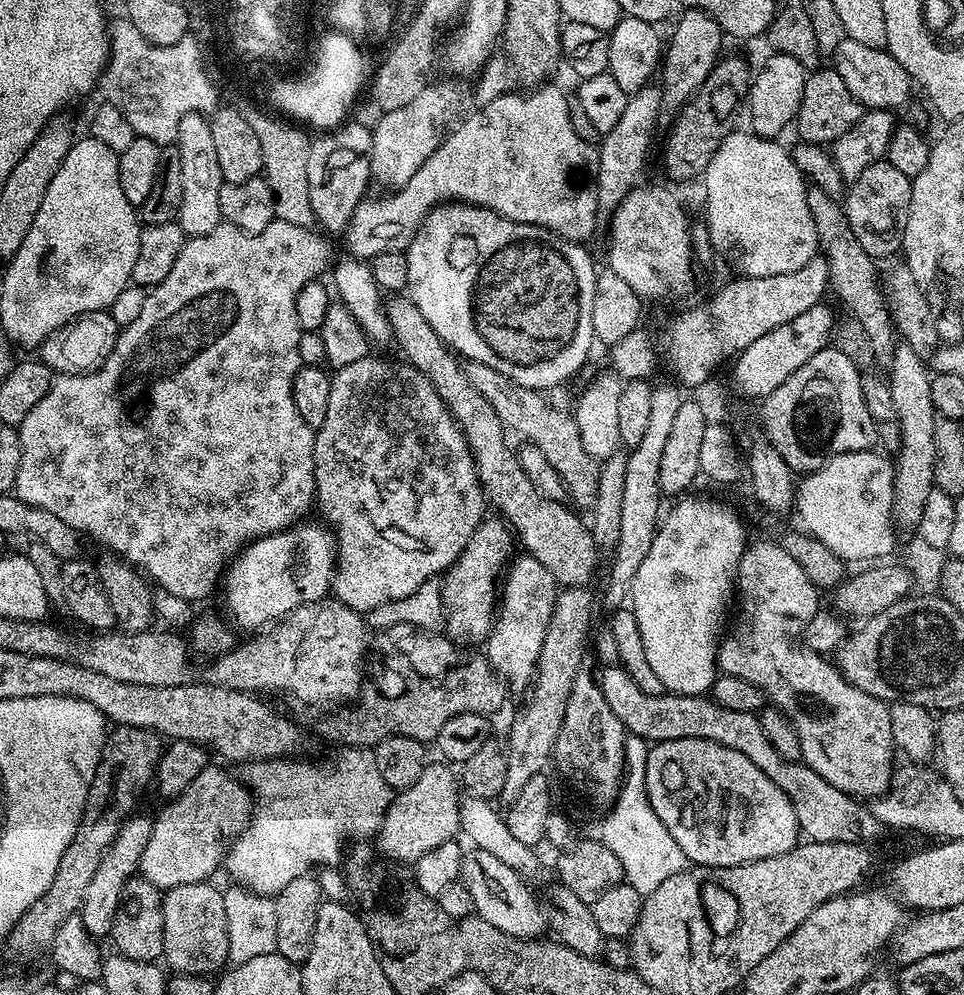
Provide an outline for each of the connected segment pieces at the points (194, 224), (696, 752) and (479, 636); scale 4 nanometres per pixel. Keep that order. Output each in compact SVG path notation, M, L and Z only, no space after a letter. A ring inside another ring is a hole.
M187 114L178 126L176 140L182 158L182 206L178 223L185 237L208 234L222 222L220 198L225 191L224 175L219 166L218 150L215 149L212 125L196 114Z
M686 737L676 741L666 741L655 745L656 753L653 754L652 760L656 763L656 772L649 771L646 776L646 784L652 789L649 790L648 796L650 806L659 814L659 818L670 830L672 836L678 842L678 846L682 846L682 850L686 854L686 858L693 865L701 868L713 868L714 866L738 866L739 864L748 864L751 860L765 860L771 856L778 854L786 854L798 843L798 817L796 815L796 806L792 803L788 793L780 789L774 781L766 776L758 768L754 766L754 762L750 758L746 758L745 754L740 753L737 749L732 749L728 745L719 744L717 741L704 740L702 737Z
M478 530L472 535L470 542L442 580L444 603L448 611L447 635L453 641L461 640L464 644L476 644L484 639L487 641L494 628L492 611L496 608L496 579L499 578L500 567L504 564L504 547L508 540L496 532L484 531Z

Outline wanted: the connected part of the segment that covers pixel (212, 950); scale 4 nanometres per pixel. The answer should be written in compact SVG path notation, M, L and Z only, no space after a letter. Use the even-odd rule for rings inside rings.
M212 882L202 884L183 884L177 888L169 888L163 893L164 901L164 955L168 960L167 967L173 968L176 974L186 976L207 977L208 972L219 973L229 963L230 938L228 937L226 906L224 892L216 889Z

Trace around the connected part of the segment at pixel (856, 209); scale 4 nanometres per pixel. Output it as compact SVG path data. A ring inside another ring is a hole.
M882 159L866 166L847 189L842 200L844 213L850 222L850 230L854 230L854 238L862 242L866 254L874 258L892 258L901 251L903 231L910 214L912 182L913 177L902 174L902 170Z

